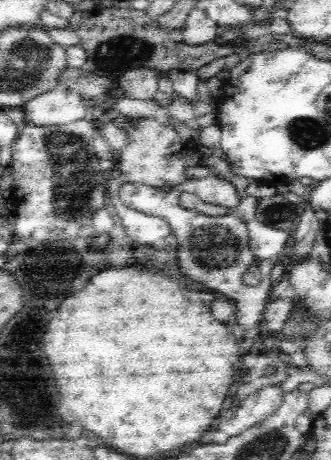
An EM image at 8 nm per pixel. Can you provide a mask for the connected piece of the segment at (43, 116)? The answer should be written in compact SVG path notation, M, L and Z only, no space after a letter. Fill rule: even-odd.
M62 84L51 91L32 97L24 106L25 124L51 127L64 126L88 119L88 110L83 98Z

